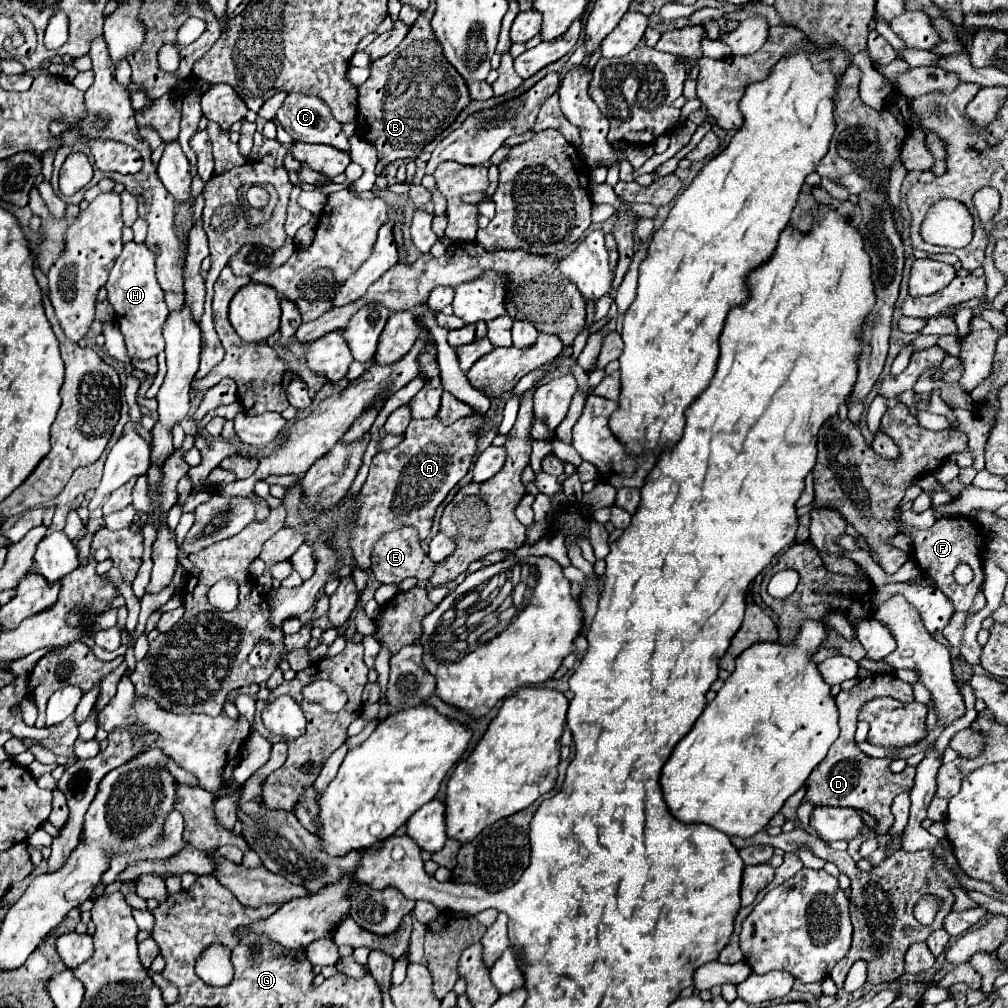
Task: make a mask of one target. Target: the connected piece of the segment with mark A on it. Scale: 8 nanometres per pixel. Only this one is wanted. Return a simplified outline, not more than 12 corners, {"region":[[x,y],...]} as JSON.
{"region":[[483,417],[411,421],[353,503],[351,551],[433,515],[467,475]]}

